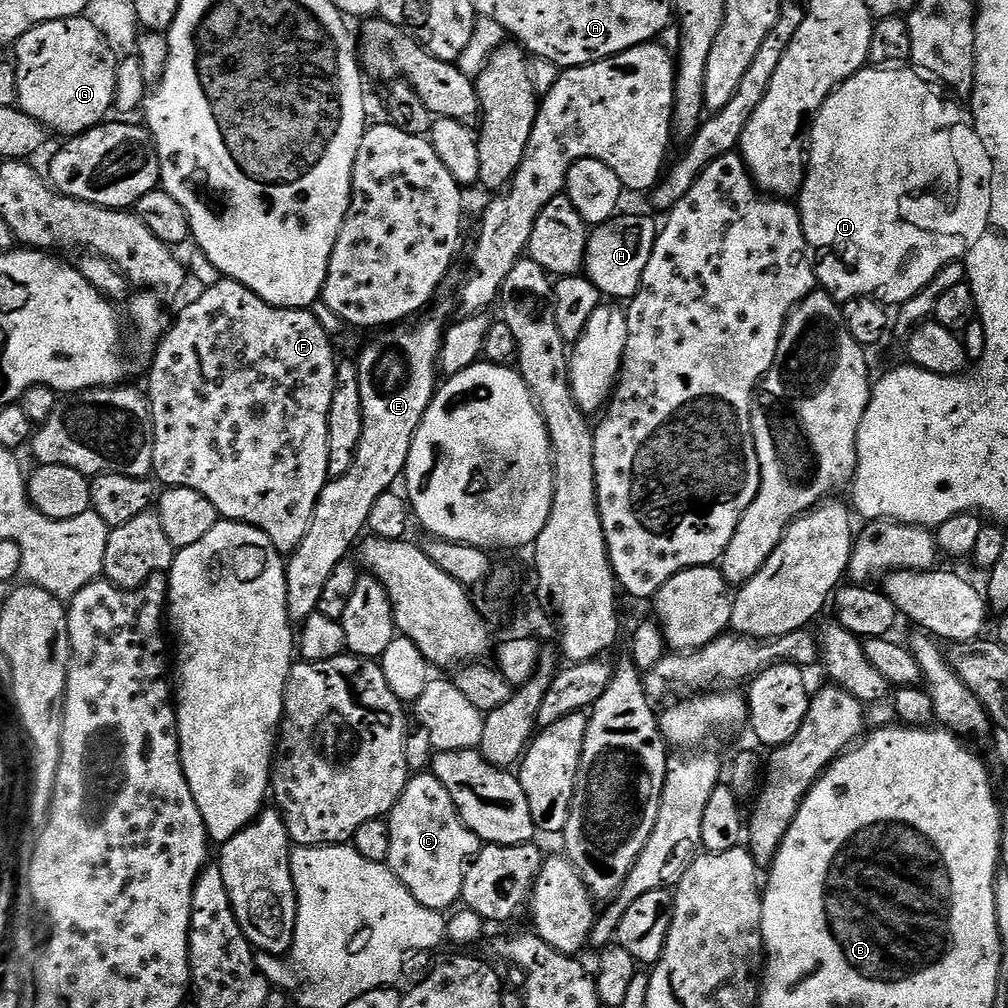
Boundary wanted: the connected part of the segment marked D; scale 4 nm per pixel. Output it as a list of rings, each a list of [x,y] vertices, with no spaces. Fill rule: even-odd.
[[[865,66],[861,68],[860,71],[852,75],[849,80],[844,80],[841,82],[841,84],[837,86],[831,94],[829,94],[824,105],[818,109],[814,119],[811,121],[810,139],[806,144],[806,171],[804,173],[804,184],[800,187],[798,193],[800,221],[802,222],[804,233],[808,239],[808,247],[815,256],[814,263],[816,266],[816,279],[819,287],[823,289],[823,291],[829,292],[829,294],[832,295],[837,302],[843,302],[845,300],[849,300],[850,298],[854,298],[855,296],[875,296],[877,300],[884,301],[885,305],[893,306],[892,304],[896,304],[895,306],[902,306],[907,302],[907,300],[914,298],[914,294],[921,292],[922,289],[924,289],[946,265],[953,264],[958,261],[968,261],[972,256],[972,253],[976,252],[976,248],[979,246],[980,240],[984,240],[984,238],[990,234],[990,231],[996,229],[996,224],[992,224],[992,212],[996,204],[996,188],[1001,188],[1000,176],[996,173],[996,147],[991,145],[988,140],[985,140],[983,134],[981,133],[980,119],[976,117],[976,111],[974,111],[974,109],[964,106],[964,108],[960,108],[952,114],[951,106],[948,105],[947,102],[944,101],[943,98],[940,97],[939,94],[936,93],[935,90],[923,80],[923,78],[925,79],[925,77],[912,66]],[[958,210],[960,210],[960,212],[962,212],[962,210],[966,210],[966,216],[970,216],[970,218],[972,218],[970,222],[974,222],[974,224],[976,224],[976,220],[974,220],[974,218],[978,218],[978,220],[982,218],[980,210],[986,210],[986,222],[980,222],[980,224],[984,224],[984,230],[982,230],[982,234],[976,238],[976,242],[974,242],[974,244],[970,244],[966,250],[964,250],[964,239],[961,238],[961,236],[958,234],[946,234],[948,214],[952,214],[952,216],[954,216]]]

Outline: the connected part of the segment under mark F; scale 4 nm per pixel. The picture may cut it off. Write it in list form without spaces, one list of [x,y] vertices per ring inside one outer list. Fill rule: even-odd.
[[[227,278],[217,279],[217,284],[212,284],[197,300],[192,300],[180,313],[176,316],[176,321],[167,325],[166,331],[160,337],[155,345],[156,357],[152,360],[152,369],[148,372],[148,388],[146,387],[146,395],[148,404],[152,407],[152,425],[154,426],[154,462],[152,463],[152,472],[155,479],[161,485],[169,488],[189,488],[190,490],[198,490],[198,494],[202,494],[206,498],[210,498],[210,502],[214,502],[217,517],[225,520],[236,520],[239,524],[253,524],[258,530],[262,530],[270,538],[270,542],[274,542],[274,546],[282,554],[291,554],[296,547],[302,542],[302,538],[306,538],[306,530],[310,530],[310,522],[312,515],[316,509],[318,498],[322,494],[322,490],[327,486],[330,479],[328,475],[328,463],[330,462],[330,446],[328,445],[328,415],[330,414],[330,402],[334,402],[334,386],[336,385],[336,365],[338,363],[338,355],[332,349],[332,340],[328,337],[326,329],[320,325],[320,320],[315,316],[315,311],[305,310],[303,308],[276,308],[272,304],[267,304],[258,294],[254,294],[246,286],[242,286],[236,280]]]

